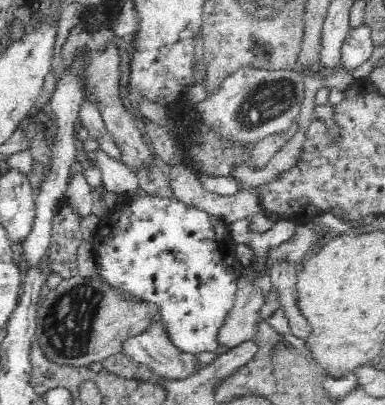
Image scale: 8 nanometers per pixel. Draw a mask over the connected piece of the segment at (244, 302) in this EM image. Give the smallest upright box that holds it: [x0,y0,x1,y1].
[220,279,265,348]

